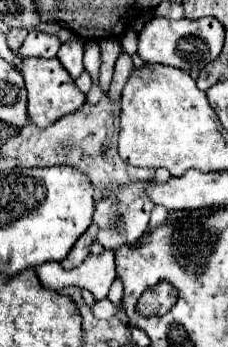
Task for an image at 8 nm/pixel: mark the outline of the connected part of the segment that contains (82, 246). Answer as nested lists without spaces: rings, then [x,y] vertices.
[[[93,223],[93,225],[77,239],[77,243],[75,243],[73,249],[69,251],[69,255],[61,261],[61,267],[63,267],[63,269],[73,269],[73,267],[81,265],[83,259],[89,255],[89,247],[91,247],[91,243],[93,243],[95,239],[97,239],[97,225]]]

